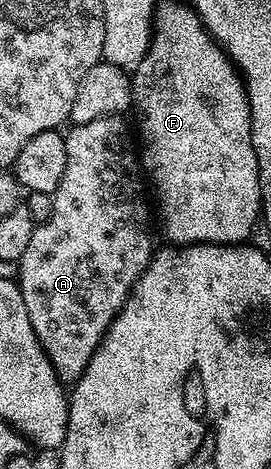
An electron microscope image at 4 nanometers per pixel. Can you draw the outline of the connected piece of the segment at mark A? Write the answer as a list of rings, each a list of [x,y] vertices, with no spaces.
[[[106,115],[95,121],[76,123],[71,132],[66,132],[65,173],[61,173],[61,185],[57,185],[52,195],[52,215],[36,226],[17,264],[17,282],[25,309],[29,309],[29,321],[33,321],[33,333],[37,333],[57,377],[65,385],[73,385],[83,376],[97,345],[153,254],[153,211],[147,208],[147,195],[143,192],[145,175],[125,120],[118,115]]]

